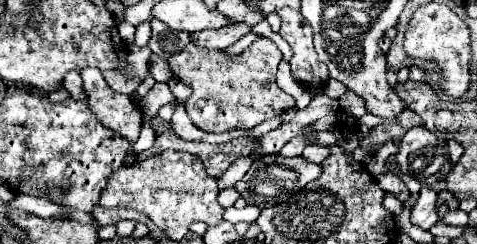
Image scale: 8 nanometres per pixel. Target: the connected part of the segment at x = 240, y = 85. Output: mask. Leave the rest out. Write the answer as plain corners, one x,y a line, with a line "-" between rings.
258,37
240,55
226,55
220,49
206,49
188,43
184,51
168,59
176,79
192,87
186,111
192,123
208,133
224,133
232,129
252,129
266,119
280,117
294,105
294,99
276,85
276,71
282,59
280,49
268,39

